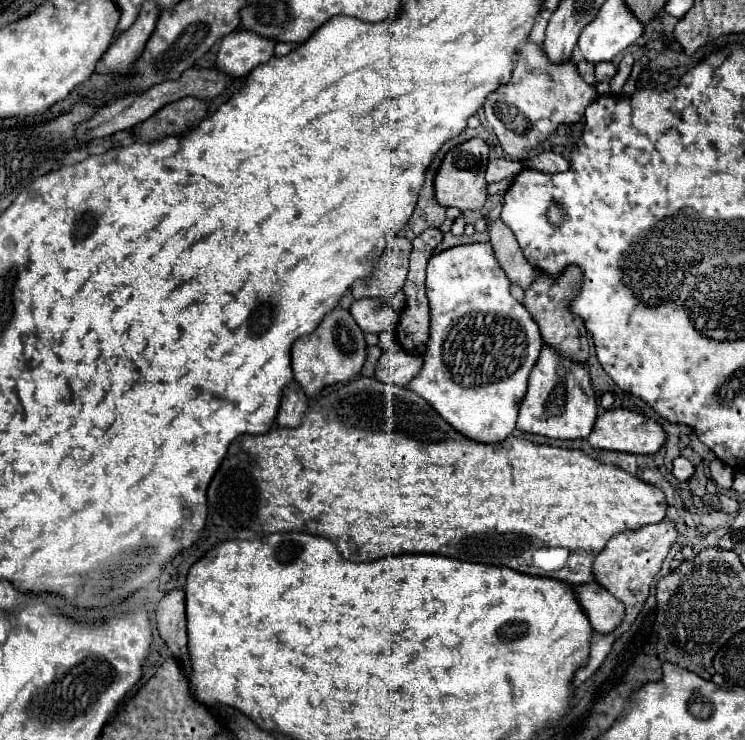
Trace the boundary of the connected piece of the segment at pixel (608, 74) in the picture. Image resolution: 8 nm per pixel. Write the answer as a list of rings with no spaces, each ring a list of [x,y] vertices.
[[[603,62],[595,66],[595,80],[597,82],[609,82],[615,76],[617,68],[613,66],[613,62]]]

